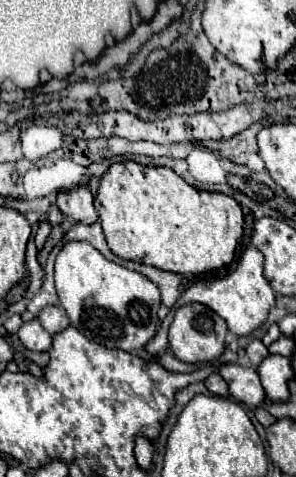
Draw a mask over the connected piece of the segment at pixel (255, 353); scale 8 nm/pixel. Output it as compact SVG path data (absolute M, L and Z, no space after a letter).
M253 340L253 342L247 346L247 356L251 358L253 366L259 366L259 364L269 356L269 350L267 350L267 346L265 346L261 340Z

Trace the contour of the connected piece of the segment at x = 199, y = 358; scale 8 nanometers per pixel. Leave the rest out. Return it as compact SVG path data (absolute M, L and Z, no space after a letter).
M187 304L175 312L175 318L169 326L169 346L181 362L189 362L189 364L209 362L209 360L215 360L217 356L221 356L221 352L225 348L225 334L227 334L225 320L221 316L217 316L211 308L197 306L197 312L195 312L193 306Z

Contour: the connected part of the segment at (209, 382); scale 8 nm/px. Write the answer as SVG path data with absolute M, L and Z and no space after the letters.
M211 374L211 376L205 380L205 386L207 386L213 394L217 394L217 396L229 396L229 386L227 386L227 382L225 382L219 374Z

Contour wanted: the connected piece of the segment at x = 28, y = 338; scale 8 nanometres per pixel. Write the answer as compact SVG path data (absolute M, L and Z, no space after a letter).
M31 320L31 322L25 322L25 324L19 328L19 340L21 340L23 346L29 348L29 350L45 352L45 350L49 350L51 334L49 334L37 320Z

